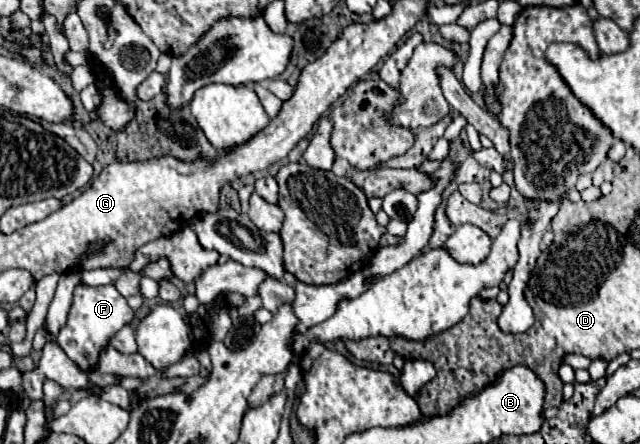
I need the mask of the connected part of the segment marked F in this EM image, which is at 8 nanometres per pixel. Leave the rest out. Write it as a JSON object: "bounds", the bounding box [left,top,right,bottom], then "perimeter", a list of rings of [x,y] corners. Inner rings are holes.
{"bounds":[55,282,133,372],"perimeter":[[[81,282],[73,292],[73,304],[67,322],[55,336],[55,342],[83,372],[91,372],[97,368],[99,354],[109,344],[111,336],[117,334],[123,326],[127,326],[131,320],[133,310],[115,286],[87,286]]]}

